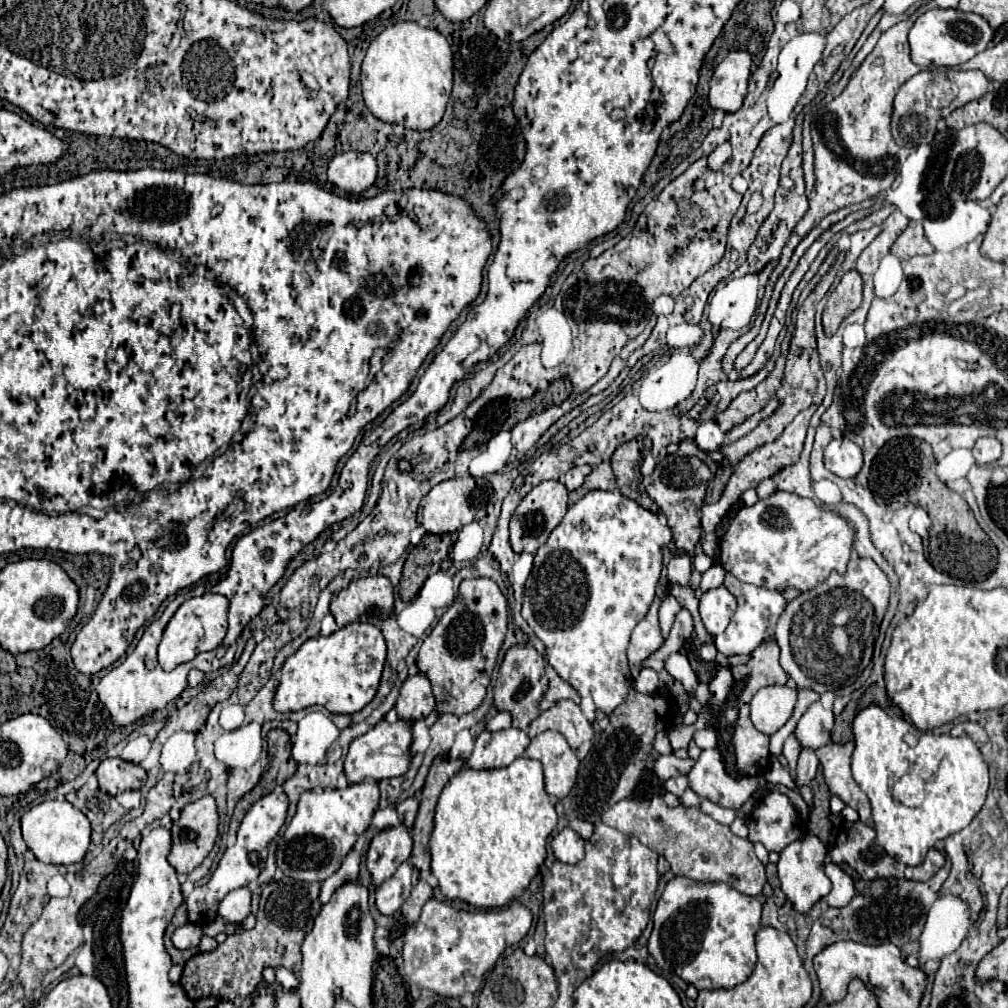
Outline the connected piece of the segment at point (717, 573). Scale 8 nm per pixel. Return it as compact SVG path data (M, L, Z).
M714 564L710 570L706 570L706 572L702 574L702 584L700 584L700 588L706 592L706 590L712 590L712 588L722 586L724 576L726 576L724 568L722 568L720 564Z

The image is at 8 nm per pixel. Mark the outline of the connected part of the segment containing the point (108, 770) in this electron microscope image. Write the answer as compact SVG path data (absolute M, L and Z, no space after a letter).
M106 758L100 762L96 778L102 792L116 796L124 790L140 790L142 782L146 782L146 772L138 764L122 758Z

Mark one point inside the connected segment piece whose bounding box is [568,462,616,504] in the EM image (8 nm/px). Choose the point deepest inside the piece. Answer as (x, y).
(602, 477)

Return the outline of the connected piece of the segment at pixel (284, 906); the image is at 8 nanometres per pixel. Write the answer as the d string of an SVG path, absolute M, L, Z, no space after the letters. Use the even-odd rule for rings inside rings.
M282 878L280 882L270 882L262 890L260 908L256 914L256 926L244 930L236 936L228 936L226 942L218 944L212 952L200 952L192 956L180 978L180 986L192 1000L214 996L220 1000L234 1000L238 996L250 996L260 984L262 970L268 966L286 966L294 974L300 972L302 952L300 944L320 910L318 904L318 882L296 882L292 878ZM268 908L268 910L266 910ZM278 946L284 946L284 954L278 954Z

